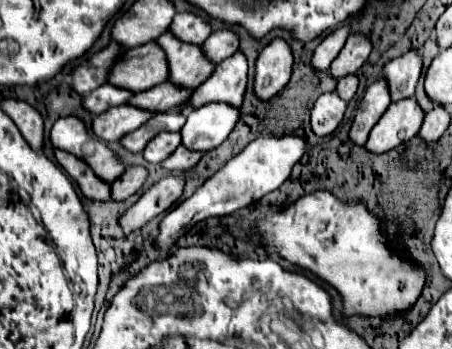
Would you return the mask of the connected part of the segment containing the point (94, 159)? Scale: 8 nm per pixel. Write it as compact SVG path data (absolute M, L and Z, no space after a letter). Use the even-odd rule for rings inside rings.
M76 117L58 119L50 129L50 143L86 161L102 181L110 183L124 171L124 167L118 165L116 155L102 143L102 139L94 139L94 135L88 133L84 123Z

